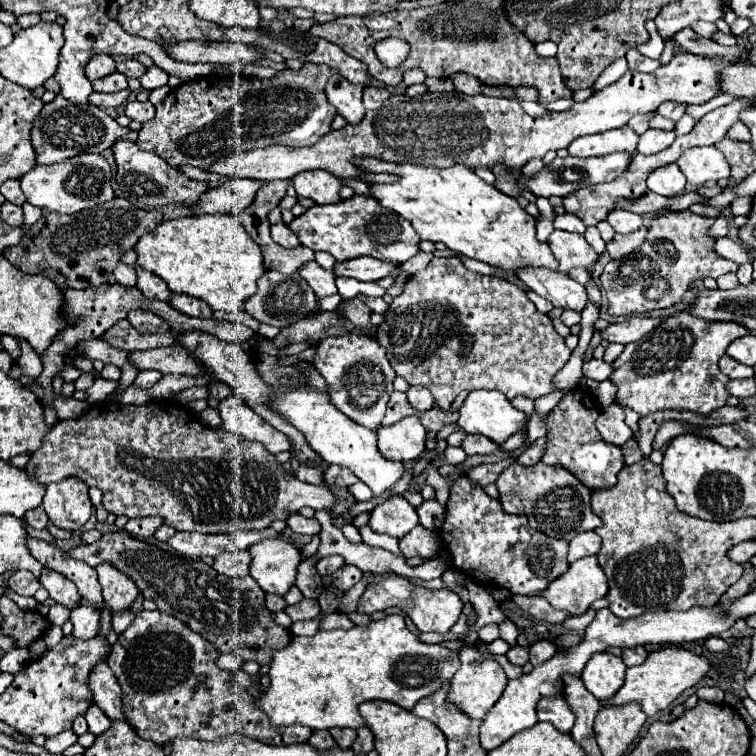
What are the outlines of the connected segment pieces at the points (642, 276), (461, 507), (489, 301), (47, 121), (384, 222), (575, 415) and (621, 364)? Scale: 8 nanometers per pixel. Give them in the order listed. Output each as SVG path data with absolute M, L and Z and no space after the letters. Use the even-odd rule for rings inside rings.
M661 211L659 215L673 215L673 219L653 219L647 229L647 239L643 243L645 253L633 253L619 261L609 261L599 277L601 287L607 295L607 313L611 317L625 317L633 313L651 313L655 309L667 309L679 303L685 291L695 279L721 277L725 273L735 273L737 263L723 259L715 253L715 237L709 235L709 227L715 219L705 215L695 215L693 211Z
M461 475L451 485L447 501L447 519L439 531L439 539L453 557L453 565L477 577L483 585L503 587L513 595L533 597L553 581L559 579L567 569L567 541L553 539L529 527L527 517L509 515L501 509L497 499L491 499L479 485L467 475ZM525 527L531 533L527 543L519 543L519 529Z
M433 257L423 271L417 271L407 279L403 295L393 299L389 311L385 313L385 321L379 325L377 341L387 349L389 363L395 373L409 385L427 387L443 411L449 411L453 399L461 391L495 389L507 399L517 395L531 399L547 395L555 391L551 379L571 357L571 349L553 329L549 315L537 311L523 289L497 275L473 273L465 269L457 257Z
M57 95L51 103L45 103L45 107L39 113L39 117L35 119L33 131L31 131L31 143L33 143L33 149L37 153L37 163L51 165L51 163L55 163L55 159L69 159L69 157L81 155L81 153L103 153L105 149L109 149L117 139L121 139L127 133L129 133L129 127L121 127L103 109L93 107L93 105L69 103L69 99L61 99Z
M353 195L351 199L339 201L335 205L315 205L307 209L301 217L297 217L289 227L297 233L301 245L313 251L327 251L337 261L349 261L369 255L379 261L401 265L419 253L421 241L409 221L381 207L369 195Z
M583 391L569 393L549 415L547 415L547 453L543 455L543 463L563 465L569 469L581 483L589 489L609 489L617 483L617 473L623 469L623 453L621 447L609 445L601 439L595 429L595 419L599 415L599 407L591 401L591 397Z
M685 311L667 317L661 327L655 327L645 339L625 345L625 351L613 361L615 373L611 381L617 385L617 401L631 407L639 415L649 415L659 409L695 411L709 415L725 405L729 391L725 389L727 377L719 371L717 361L737 337L749 331L733 321L707 321L695 319Z

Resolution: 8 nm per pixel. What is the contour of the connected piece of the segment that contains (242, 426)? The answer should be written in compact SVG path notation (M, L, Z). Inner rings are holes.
M231 393L227 399L223 399L219 403L217 411L219 411L219 415L223 419L223 427L227 431L233 431L233 433L243 435L245 439L263 443L273 455L291 449L289 439L285 439L285 435L281 431L277 431L275 427L265 423L239 395Z

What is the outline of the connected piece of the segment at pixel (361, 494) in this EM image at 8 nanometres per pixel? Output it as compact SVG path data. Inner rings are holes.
M358 481L357 483L353 484L349 487L349 490L357 499L357 501L369 501L373 497L373 493L367 485L365 485L362 481Z

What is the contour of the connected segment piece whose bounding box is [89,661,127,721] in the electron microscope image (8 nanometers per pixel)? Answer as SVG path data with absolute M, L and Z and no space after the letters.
M99 663L89 675L89 687L93 691L95 705L111 719L111 721L127 721L121 707L121 687L107 667L107 663Z

